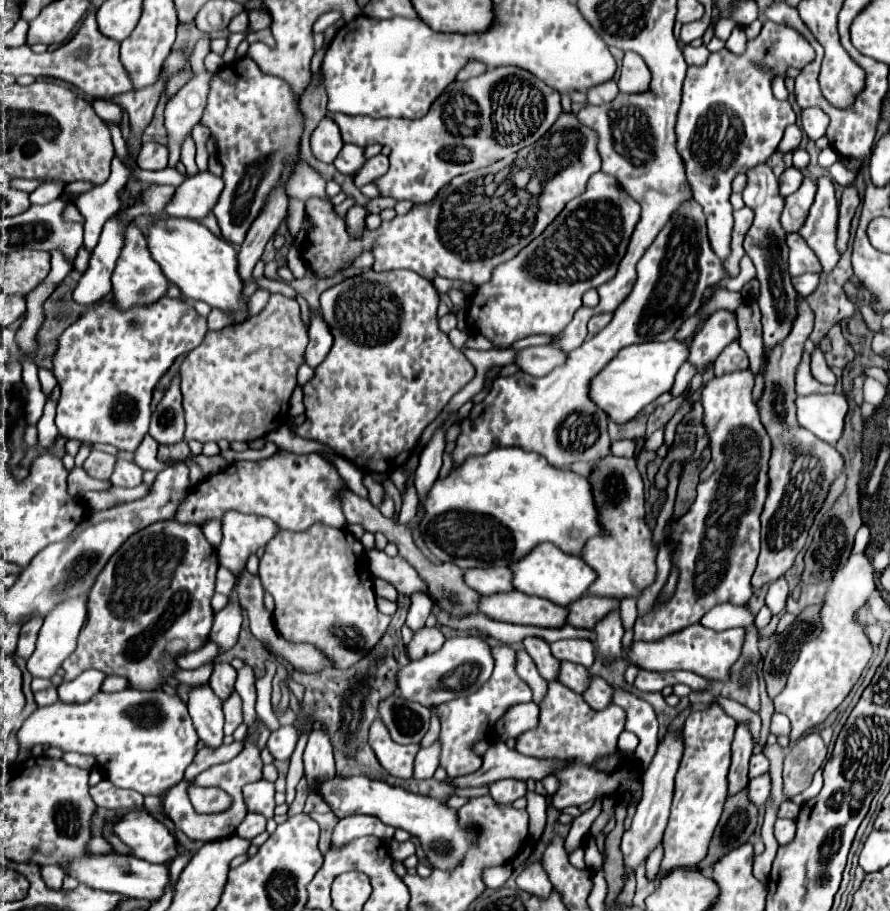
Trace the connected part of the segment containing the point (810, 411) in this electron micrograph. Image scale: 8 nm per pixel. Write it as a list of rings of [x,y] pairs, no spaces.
[[[810,394],[798,396],[798,422],[814,436],[836,444],[844,432],[848,402],[844,394]]]

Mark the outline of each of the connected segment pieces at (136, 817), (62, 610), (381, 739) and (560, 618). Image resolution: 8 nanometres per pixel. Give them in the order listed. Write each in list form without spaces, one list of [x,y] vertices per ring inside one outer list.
[[[144,810],[128,812],[122,818],[114,818],[112,828],[110,830],[108,830],[108,826],[104,828],[104,838],[114,846],[116,852],[130,854],[130,856],[136,856],[140,860],[154,862],[154,864],[166,864],[166,862],[174,860],[178,854],[178,842],[170,834],[170,830],[162,822],[158,822],[152,814],[148,814]]]
[[[80,596],[80,600],[68,600],[68,604],[60,604],[60,608],[56,608],[56,612],[52,612],[48,620],[44,620],[38,634],[36,650],[28,658],[28,672],[32,674],[32,678],[52,678],[60,670],[62,662],[76,650],[76,638],[84,620],[86,620],[86,596]]]
[[[376,718],[372,722],[368,742],[370,742],[380,766],[386,772],[390,772],[396,778],[412,778],[414,758],[416,758],[416,752],[420,750],[420,744],[408,744],[408,746],[396,744],[388,736],[388,730],[384,728],[380,718]]]
[[[518,590],[500,592],[488,598],[484,596],[480,602],[480,612],[500,622],[540,628],[562,628],[568,624],[568,608]]]

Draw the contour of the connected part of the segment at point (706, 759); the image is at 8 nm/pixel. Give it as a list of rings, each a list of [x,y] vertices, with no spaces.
[[[714,704],[708,710],[692,712],[686,718],[684,728],[686,748],[680,770],[676,774],[672,814],[664,832],[664,858],[660,864],[660,874],[668,874],[676,868],[692,868],[704,860],[728,796],[730,746],[734,740],[736,720],[724,714],[724,710]]]

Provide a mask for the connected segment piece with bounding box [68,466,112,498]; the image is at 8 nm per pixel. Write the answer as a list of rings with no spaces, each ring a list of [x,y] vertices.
[[[78,466],[68,474],[68,492],[76,498],[80,498],[88,490],[98,490],[100,492],[100,490],[106,490],[110,486],[112,486],[110,480],[96,480],[96,478],[88,476],[84,472],[84,468],[78,468]]]

